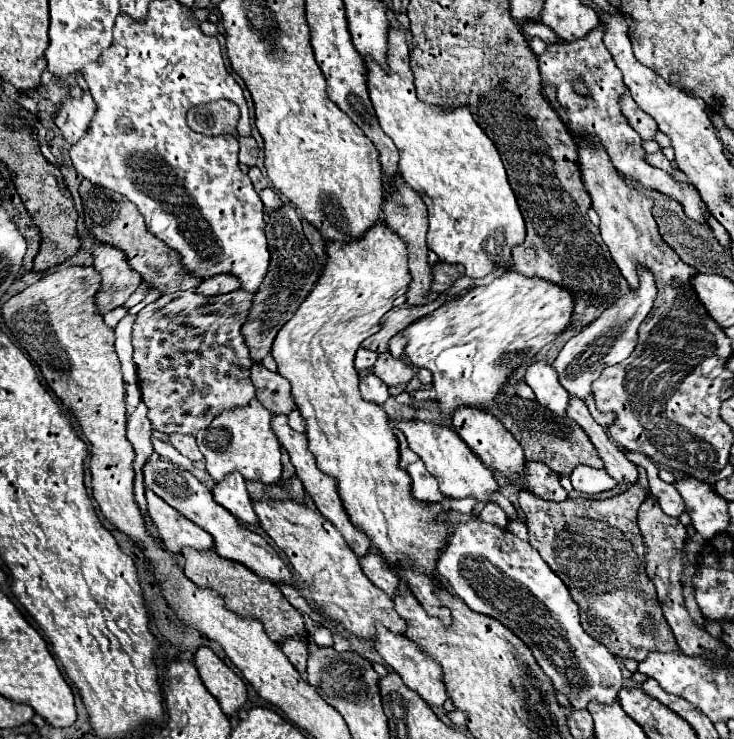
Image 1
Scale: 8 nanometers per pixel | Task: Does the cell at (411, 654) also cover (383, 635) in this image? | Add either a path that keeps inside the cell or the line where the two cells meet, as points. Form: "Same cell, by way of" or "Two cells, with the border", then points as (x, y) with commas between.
Same cell, by way of (410, 647)

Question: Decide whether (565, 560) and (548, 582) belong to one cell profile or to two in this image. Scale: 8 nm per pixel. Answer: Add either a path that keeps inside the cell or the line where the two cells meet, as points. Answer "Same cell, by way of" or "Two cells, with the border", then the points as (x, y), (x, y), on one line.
Two cells, with the border (527, 541), (540, 553), (544, 562), (554, 570), (570, 589), (572, 598), (580, 607), (582, 628), (594, 640), (601, 642)

